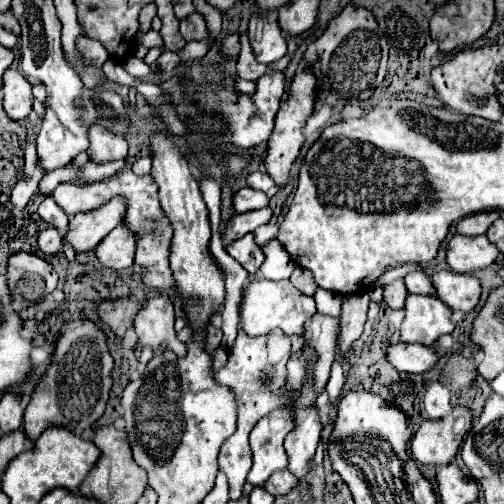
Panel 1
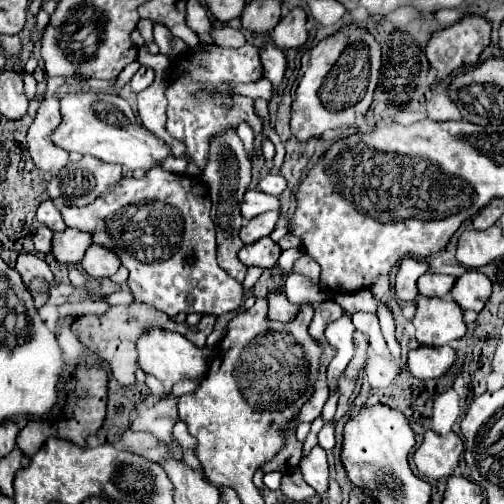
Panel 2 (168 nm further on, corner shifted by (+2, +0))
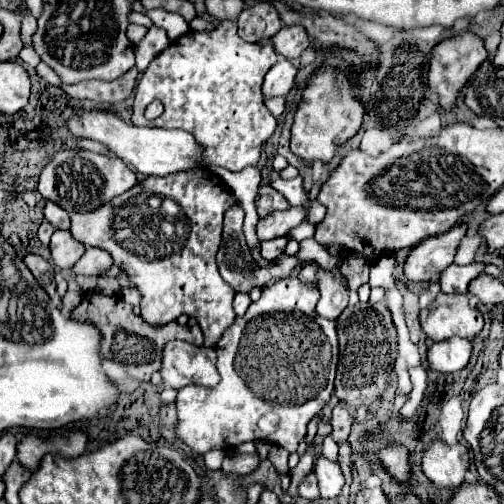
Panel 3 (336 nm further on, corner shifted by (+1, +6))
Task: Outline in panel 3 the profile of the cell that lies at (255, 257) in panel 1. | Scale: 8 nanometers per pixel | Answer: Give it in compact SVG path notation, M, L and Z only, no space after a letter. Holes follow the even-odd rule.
M274 238L274 240L268 240L268 242L260 242L260 252L266 260L276 260L284 254L284 248L288 244L288 238Z

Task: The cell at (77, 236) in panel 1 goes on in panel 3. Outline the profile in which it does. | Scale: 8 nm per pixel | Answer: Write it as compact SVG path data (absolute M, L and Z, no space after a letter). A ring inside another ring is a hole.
M56 230L52 234L50 250L52 250L52 260L58 268L72 268L86 252L86 248L80 242L76 242L72 234L66 230Z

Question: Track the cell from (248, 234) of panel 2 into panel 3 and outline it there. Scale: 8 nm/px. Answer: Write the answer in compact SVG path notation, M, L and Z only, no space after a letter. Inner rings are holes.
M288 208L284 212L272 212L258 222L258 240L272 240L278 236L288 236L292 228L302 224L308 218L304 208Z

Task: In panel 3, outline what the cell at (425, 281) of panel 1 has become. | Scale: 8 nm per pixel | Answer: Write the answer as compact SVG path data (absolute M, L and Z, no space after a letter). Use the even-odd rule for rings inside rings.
M474 262L474 264L468 264L468 266L456 266L456 264L450 264L446 270L442 270L440 274L440 288L442 292L446 294L464 294L468 290L468 284L480 276L484 272L486 264L480 264L480 262Z

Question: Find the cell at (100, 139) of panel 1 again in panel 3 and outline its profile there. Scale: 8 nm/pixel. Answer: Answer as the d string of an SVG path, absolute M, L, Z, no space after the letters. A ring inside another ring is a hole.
M60 150L42 170L38 192L42 198L52 200L66 212L90 212L110 202L110 198L134 188L136 184L136 174L118 158L108 158L88 150Z

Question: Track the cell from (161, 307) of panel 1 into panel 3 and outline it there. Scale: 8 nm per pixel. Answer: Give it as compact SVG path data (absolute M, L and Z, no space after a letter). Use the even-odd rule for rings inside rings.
M172 340L164 348L162 380L170 388L184 388L188 384L216 386L220 376L216 372L216 352L206 346L192 346L182 340Z

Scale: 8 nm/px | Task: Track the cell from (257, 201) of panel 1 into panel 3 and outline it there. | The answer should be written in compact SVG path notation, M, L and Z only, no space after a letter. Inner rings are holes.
M270 184L260 186L258 190L258 198L256 198L256 208L260 216L268 216L270 212L276 210L286 210L290 204L286 202L286 198L282 198L282 194L278 194Z

